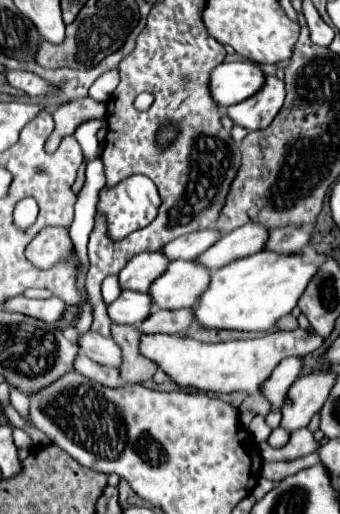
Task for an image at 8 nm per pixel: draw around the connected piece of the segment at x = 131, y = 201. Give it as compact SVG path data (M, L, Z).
M131 175L131 177L123 179L119 185L111 187L111 189L101 189L97 209L107 215L109 237L119 241L119 239L127 237L129 233L147 227L157 217L159 193L157 193L155 183L149 177L145 177L145 175Z

